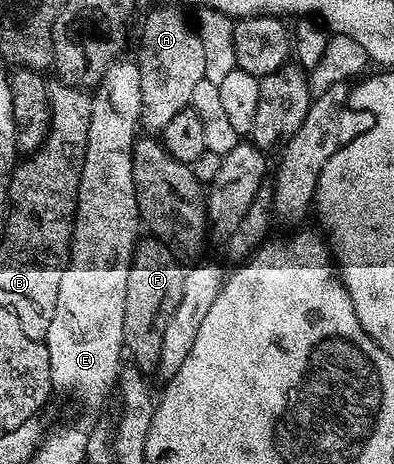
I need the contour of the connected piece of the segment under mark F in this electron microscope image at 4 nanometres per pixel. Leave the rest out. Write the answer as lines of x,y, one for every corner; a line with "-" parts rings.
146,236
135,245
134,259
130,262
128,272
128,296
124,296
124,346
129,357
130,354
134,357
131,358
133,363
143,372
153,371
157,367
163,347
164,332
167,331
168,322
172,320
173,313
180,305
186,274
181,264
183,265
179,255
165,246
159,238

